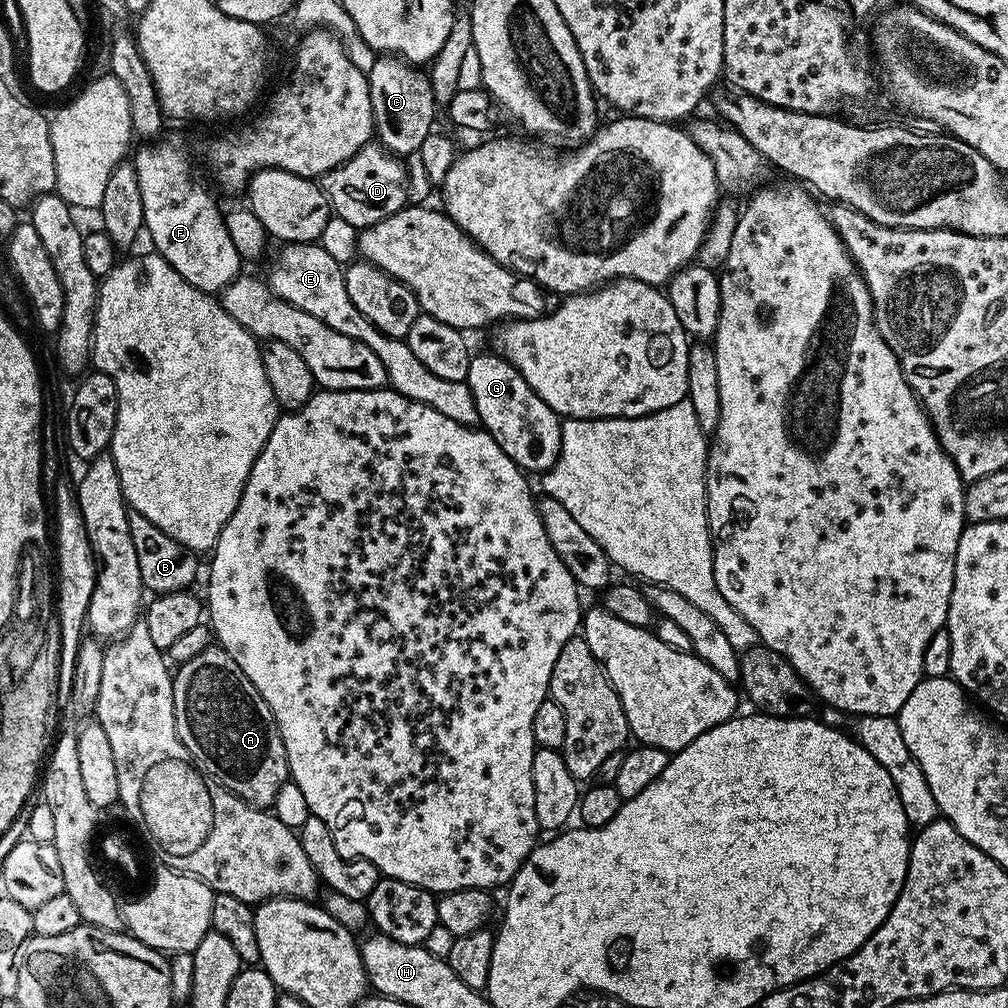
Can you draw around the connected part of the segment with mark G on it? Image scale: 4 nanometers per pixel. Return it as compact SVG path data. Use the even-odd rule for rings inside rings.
M484 352L481 356L473 355L468 367L466 383L470 394L474 394L474 406L479 427L483 431L489 432L494 438L494 442L498 442L498 446L502 446L502 450L506 450L509 458L518 467L523 468L525 473L549 472L554 466L562 446L561 417L557 416L554 410L550 410L550 406L546 406L546 402L542 402L542 398L538 398L538 394L526 382L526 378L522 378L522 374L510 361L505 360L503 355L492 352Z

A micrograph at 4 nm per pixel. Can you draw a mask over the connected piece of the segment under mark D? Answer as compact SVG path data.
M369 142L345 164L324 173L322 187L334 215L363 230L402 210L409 203L408 172L404 164L401 157L388 151L383 144Z

